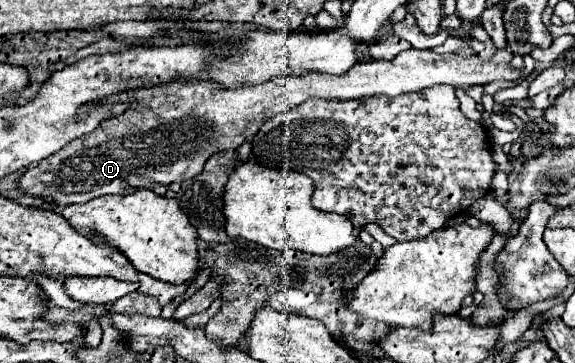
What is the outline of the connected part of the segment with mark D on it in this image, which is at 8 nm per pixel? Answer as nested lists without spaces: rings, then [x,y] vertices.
[[[405,50],[395,60],[367,60],[355,64],[343,76],[331,76],[321,72],[309,72],[305,76],[275,76],[263,84],[243,84],[237,88],[219,88],[217,82],[203,80],[203,82],[167,82],[159,86],[149,86],[147,90],[139,92],[139,108],[131,106],[123,114],[111,116],[99,124],[91,134],[71,140],[59,152],[47,156],[37,166],[27,168],[25,174],[19,178],[19,190],[27,192],[27,196],[43,198],[51,206],[69,206],[75,202],[87,202],[91,198],[123,192],[125,186],[133,188],[149,188],[153,182],[171,184],[189,180],[203,170],[203,164],[209,156],[221,150],[235,150],[243,142],[251,142],[259,128],[275,114],[287,112],[297,108],[309,98],[325,98],[325,100],[355,100],[363,96],[399,96],[405,92],[415,92],[421,88],[431,88],[435,84],[449,84],[455,88],[469,88],[475,84],[489,84],[495,80],[517,80],[523,74],[523,68],[513,68],[511,64],[495,64],[493,60],[481,60],[477,54],[459,56],[451,54],[437,54],[435,50]]]

